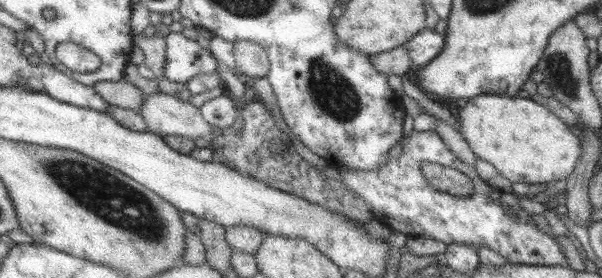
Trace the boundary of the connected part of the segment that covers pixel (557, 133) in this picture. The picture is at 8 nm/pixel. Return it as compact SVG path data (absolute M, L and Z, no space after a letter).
M481 94L467 101L465 107L457 111L460 132L466 139L476 157L485 159L516 187L519 184L548 184L551 181L567 180L573 173L575 164L582 152L580 137L571 132L560 117L551 113L544 105L529 98Z

